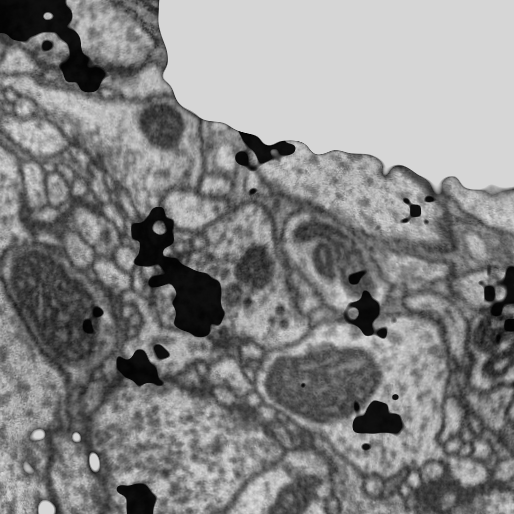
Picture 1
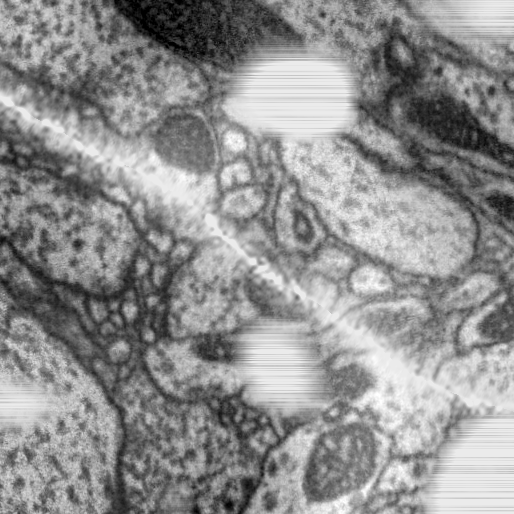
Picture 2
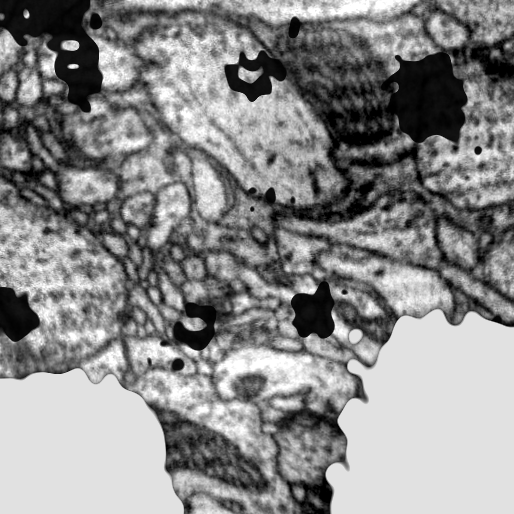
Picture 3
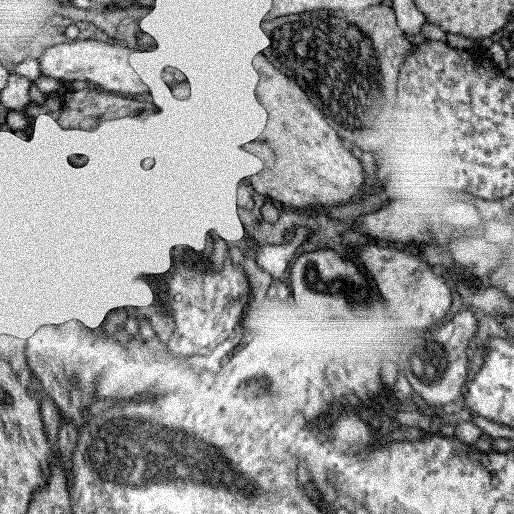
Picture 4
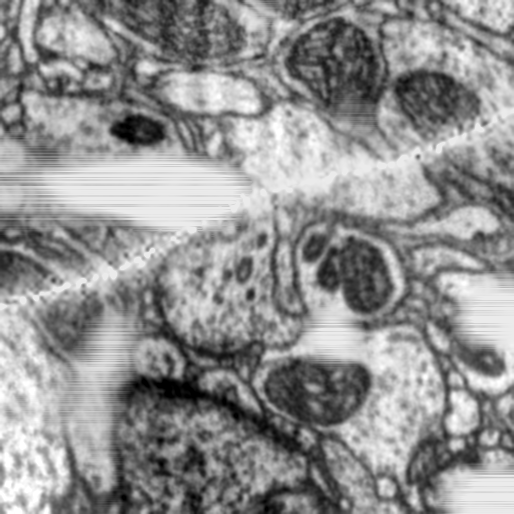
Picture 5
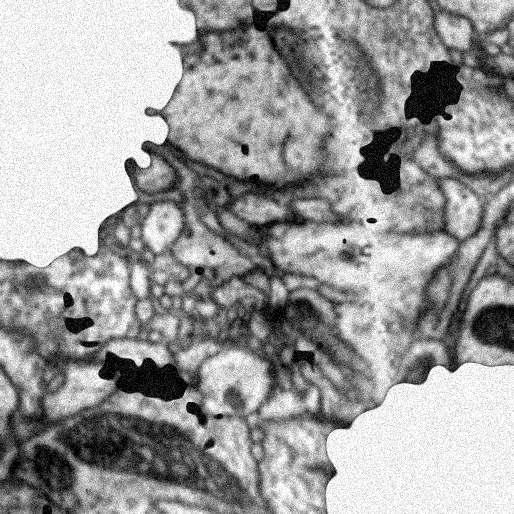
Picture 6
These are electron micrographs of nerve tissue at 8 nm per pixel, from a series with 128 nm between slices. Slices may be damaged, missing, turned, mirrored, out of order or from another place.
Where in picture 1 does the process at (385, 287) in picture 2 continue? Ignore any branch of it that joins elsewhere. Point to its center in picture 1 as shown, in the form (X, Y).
(439, 308)

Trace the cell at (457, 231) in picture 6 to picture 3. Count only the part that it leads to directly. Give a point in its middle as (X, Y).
(459, 247)

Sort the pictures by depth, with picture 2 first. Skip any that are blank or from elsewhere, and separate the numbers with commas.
2, 1, 5, 4, 3, 6

